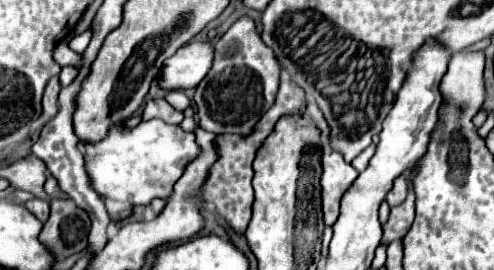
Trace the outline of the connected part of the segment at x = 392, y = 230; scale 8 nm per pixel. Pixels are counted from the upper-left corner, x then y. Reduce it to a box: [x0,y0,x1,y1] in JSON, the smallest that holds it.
[381,173,415,245]

